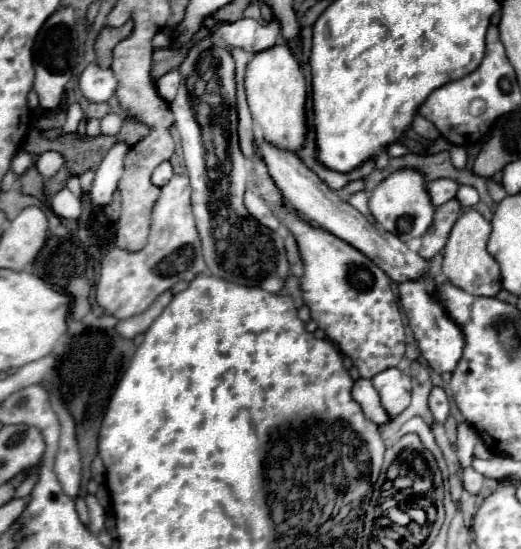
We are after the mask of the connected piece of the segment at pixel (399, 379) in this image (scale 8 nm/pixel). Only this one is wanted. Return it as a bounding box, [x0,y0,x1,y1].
[374,367,410,417]

